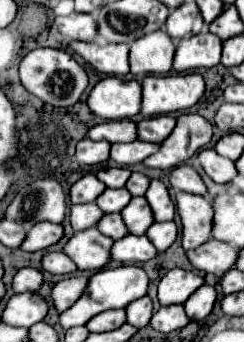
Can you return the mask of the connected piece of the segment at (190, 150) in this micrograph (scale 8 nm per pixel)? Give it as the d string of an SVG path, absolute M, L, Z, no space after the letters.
M180 115L170 139L166 139L166 143L160 145L158 155L150 155L144 165L156 169L178 167L206 147L212 139L212 133L212 125L202 115Z

